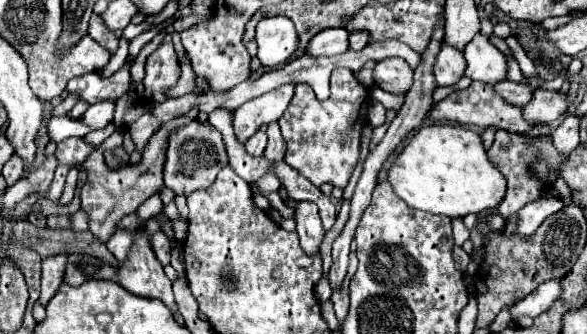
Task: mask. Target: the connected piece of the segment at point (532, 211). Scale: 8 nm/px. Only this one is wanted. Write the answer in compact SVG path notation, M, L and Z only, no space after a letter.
M558 196L552 198L540 198L538 202L530 202L526 204L518 214L520 214L520 224L516 228L518 236L530 236L534 234L534 230L554 212L558 212L562 208L562 200Z

